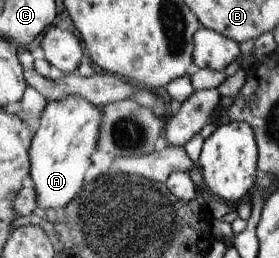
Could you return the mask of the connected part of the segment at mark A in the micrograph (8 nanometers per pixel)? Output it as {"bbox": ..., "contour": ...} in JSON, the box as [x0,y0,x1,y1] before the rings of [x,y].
{"bbox":[27,97,101,215],"contour":[[[65,97],[59,101],[47,102],[39,127],[30,140],[27,149],[29,178],[33,182],[36,212],[41,215],[46,209],[63,208],[73,199],[77,189],[91,174],[90,155],[96,151],[97,131],[101,113],[81,97]]]}

